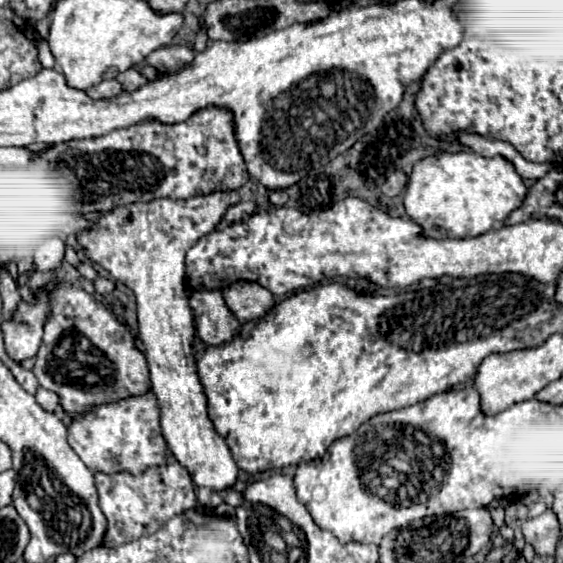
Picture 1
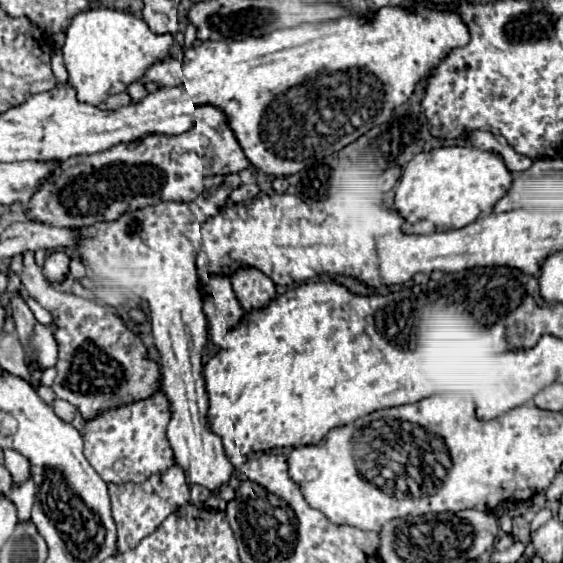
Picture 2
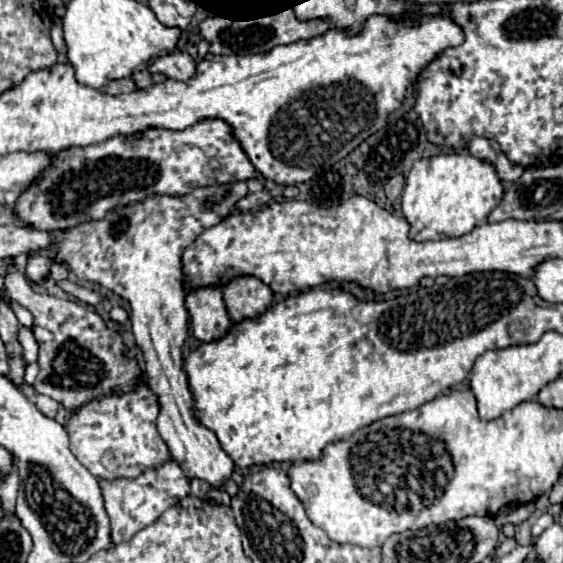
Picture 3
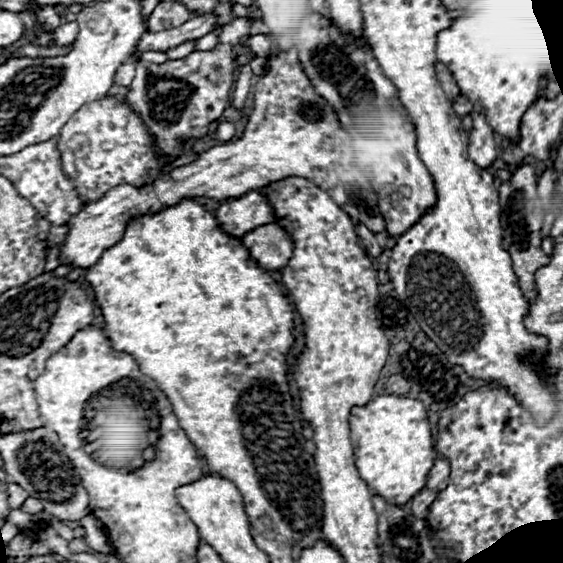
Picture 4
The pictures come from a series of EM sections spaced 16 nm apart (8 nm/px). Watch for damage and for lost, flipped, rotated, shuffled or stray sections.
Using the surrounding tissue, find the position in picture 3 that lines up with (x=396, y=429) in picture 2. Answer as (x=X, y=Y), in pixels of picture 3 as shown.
(x=396, y=439)

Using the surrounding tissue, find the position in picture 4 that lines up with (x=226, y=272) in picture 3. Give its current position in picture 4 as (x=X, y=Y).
(x=291, y=221)

